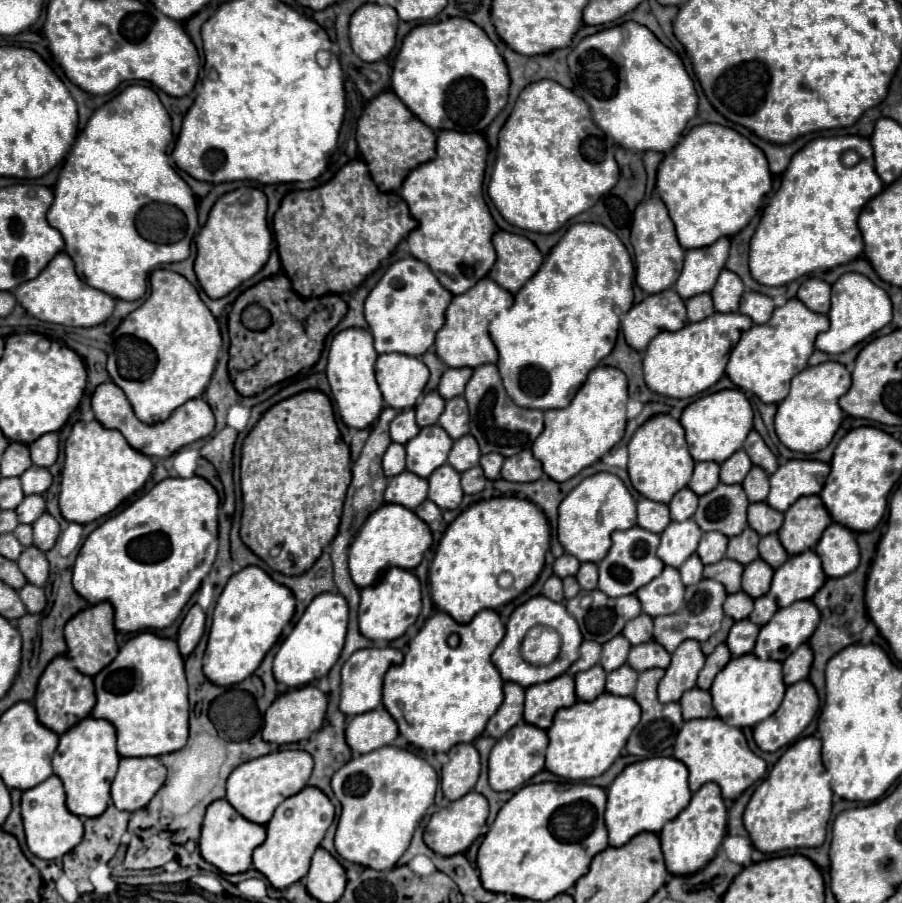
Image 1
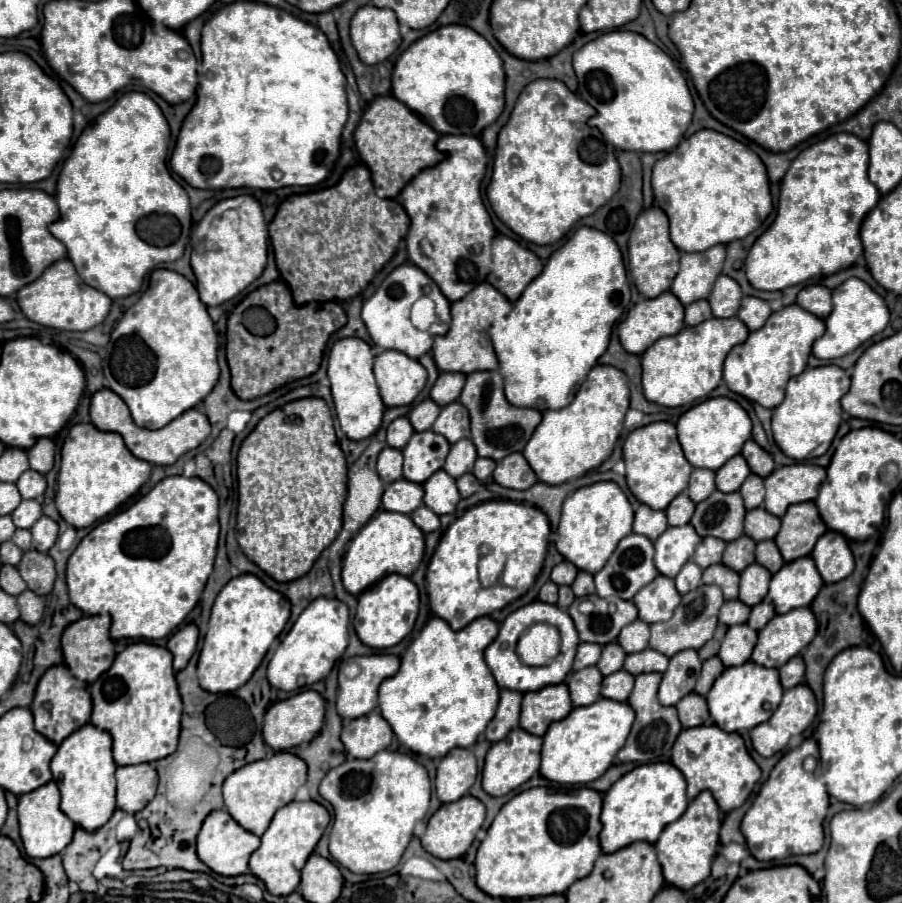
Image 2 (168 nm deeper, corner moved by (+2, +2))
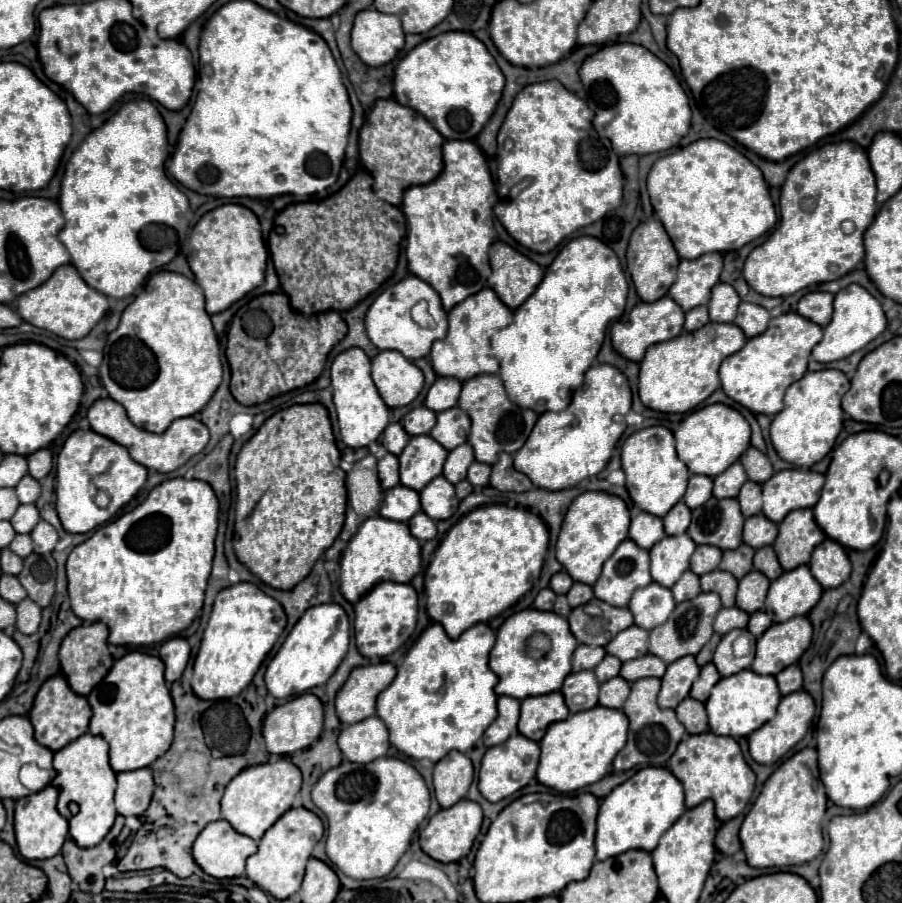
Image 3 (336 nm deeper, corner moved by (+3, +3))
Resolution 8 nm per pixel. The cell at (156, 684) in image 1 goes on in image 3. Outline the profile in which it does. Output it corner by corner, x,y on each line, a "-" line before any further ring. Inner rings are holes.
129,652
113,664
105,680
87,696
93,718
89,732
101,736
109,744
109,764
115,772
129,772
151,766
163,756
173,742
175,710
163,678
161,658

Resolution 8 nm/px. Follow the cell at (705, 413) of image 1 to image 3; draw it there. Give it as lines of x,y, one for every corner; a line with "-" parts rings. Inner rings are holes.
711,404
701,410
691,412
675,430
677,440
677,456
685,462
691,474
703,474
709,478
719,476
725,472
739,456
749,448
751,428
747,420
733,408
725,404

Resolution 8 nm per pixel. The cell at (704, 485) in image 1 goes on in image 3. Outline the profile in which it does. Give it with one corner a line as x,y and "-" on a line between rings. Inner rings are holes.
691,476
689,478
689,486
687,492
683,496
683,502
693,510
699,508
701,504
705,504
705,500
709,500
713,496
713,480
709,476

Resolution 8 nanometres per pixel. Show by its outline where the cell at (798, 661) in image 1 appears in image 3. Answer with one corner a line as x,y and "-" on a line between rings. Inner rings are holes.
797,664
785,668
785,672
779,672
775,678
777,678
777,684
779,684
781,696
787,696
787,694
791,694
791,692
797,692
797,690
801,690
801,686
803,686
801,670
799,670

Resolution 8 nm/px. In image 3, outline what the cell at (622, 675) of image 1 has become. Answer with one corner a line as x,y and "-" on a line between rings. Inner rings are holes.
615,676
611,680
607,680
605,684
601,684
601,692
599,692
599,706
605,708
621,708
629,696
629,688
631,684
627,680
623,680
621,676

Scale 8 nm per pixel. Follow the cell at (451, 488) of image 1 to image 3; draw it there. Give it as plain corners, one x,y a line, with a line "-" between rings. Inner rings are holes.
443,476
433,478
421,490
419,496
421,496
421,510
435,522
451,518
459,506
459,498
455,496
453,484
449,484

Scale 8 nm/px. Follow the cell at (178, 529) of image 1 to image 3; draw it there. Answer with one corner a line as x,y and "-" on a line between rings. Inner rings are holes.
173,478
155,486
147,500
133,512
101,526
69,554
67,578
75,616
83,622
107,624
109,644
115,646
149,646
177,636
195,620
197,610
203,606
215,552
219,512
217,496
203,480

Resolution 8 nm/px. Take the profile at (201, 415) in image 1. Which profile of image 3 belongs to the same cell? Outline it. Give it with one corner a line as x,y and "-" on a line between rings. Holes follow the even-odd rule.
111,398
97,400
87,412
87,420
89,420
93,432
97,432
97,434
125,446
135,462
143,464
145,468
163,472
163,474
173,472
179,466
183,466
191,456
199,454
209,442
209,430
197,418
191,418
191,416
189,418
179,418
163,434
151,434
147,430
141,430
141,428
133,426
131,420
127,418
125,408
121,404
117,404
115,400
111,400

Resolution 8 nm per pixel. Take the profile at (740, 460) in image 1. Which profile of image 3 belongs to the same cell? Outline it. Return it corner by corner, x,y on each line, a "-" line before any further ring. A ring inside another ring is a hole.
739,462
731,464
723,474
713,480
713,496
715,498
737,498
737,492
747,482
747,474

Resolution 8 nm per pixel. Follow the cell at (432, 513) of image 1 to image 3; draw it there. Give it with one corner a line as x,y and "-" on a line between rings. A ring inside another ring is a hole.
417,512
409,520
409,530
419,542
427,542
437,536
437,526
433,520
429,520
429,516
425,516
425,512

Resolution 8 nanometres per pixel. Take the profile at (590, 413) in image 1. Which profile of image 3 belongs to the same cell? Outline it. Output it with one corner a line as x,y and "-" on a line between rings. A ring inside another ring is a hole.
593,364
585,372
585,382
573,394
573,402
563,412
539,416
533,432
521,450
513,454
513,466
527,474
537,488
573,488
581,480
597,476
609,462
615,444
625,432
625,416
631,410
631,388
627,378
611,364

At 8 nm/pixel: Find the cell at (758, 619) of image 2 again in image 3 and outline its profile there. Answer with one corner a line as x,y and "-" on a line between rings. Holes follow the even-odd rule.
759,610
759,612
755,612
755,614
751,614
751,618
749,618
749,626
747,626
747,630
755,636
755,638
759,638
769,626
773,624
773,618
771,618
771,614
767,614
765,610

